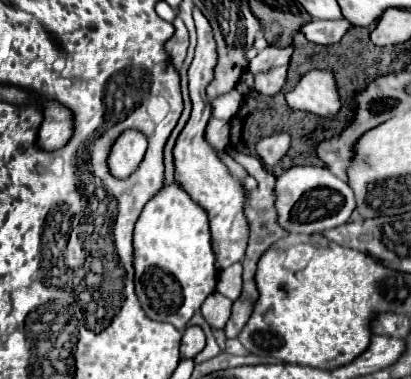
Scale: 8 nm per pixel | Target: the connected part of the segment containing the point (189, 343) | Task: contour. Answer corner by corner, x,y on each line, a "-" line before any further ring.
191,325
185,329
181,339
181,359
195,357
205,347
205,333
199,325

